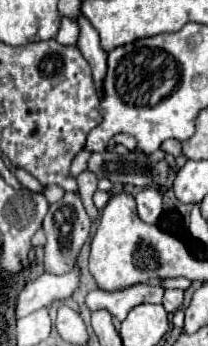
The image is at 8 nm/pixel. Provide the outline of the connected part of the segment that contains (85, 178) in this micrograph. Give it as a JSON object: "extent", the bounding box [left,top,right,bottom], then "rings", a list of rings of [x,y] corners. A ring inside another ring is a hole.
{"extent":[76,171,99,219],"rings":[[[83,171],[79,177],[76,178],[79,195],[81,195],[81,199],[83,199],[83,205],[85,205],[85,209],[87,209],[87,213],[89,213],[89,217],[91,219],[97,219],[97,207],[93,205],[93,193],[97,191],[97,181],[99,181],[99,177],[95,177],[95,173],[91,173],[91,171]]]}

